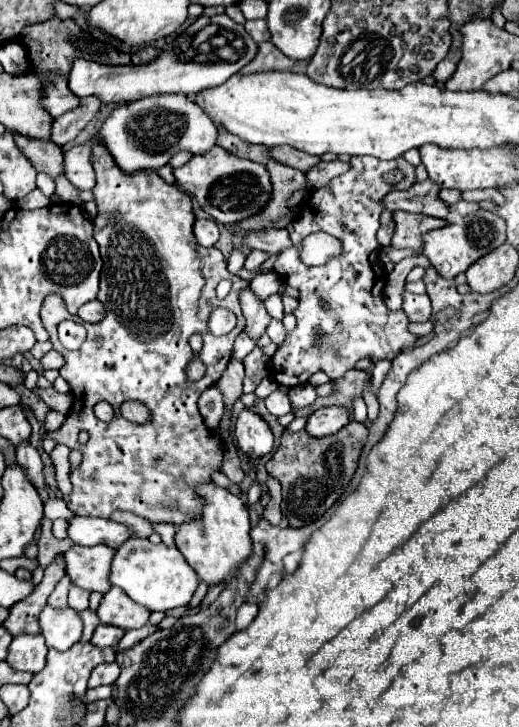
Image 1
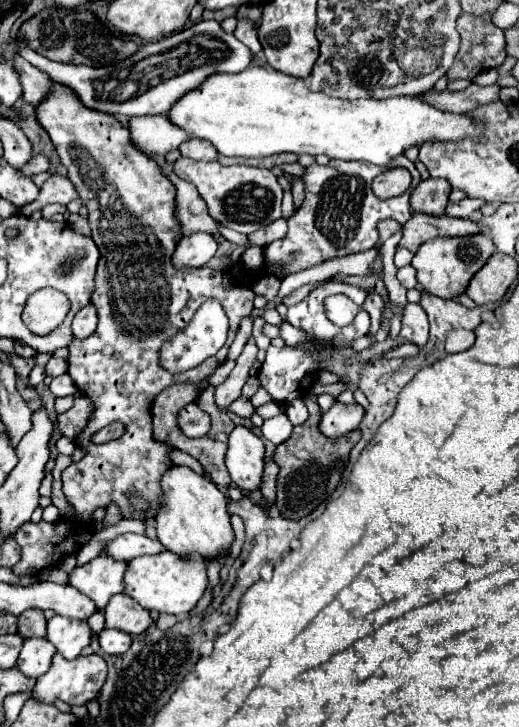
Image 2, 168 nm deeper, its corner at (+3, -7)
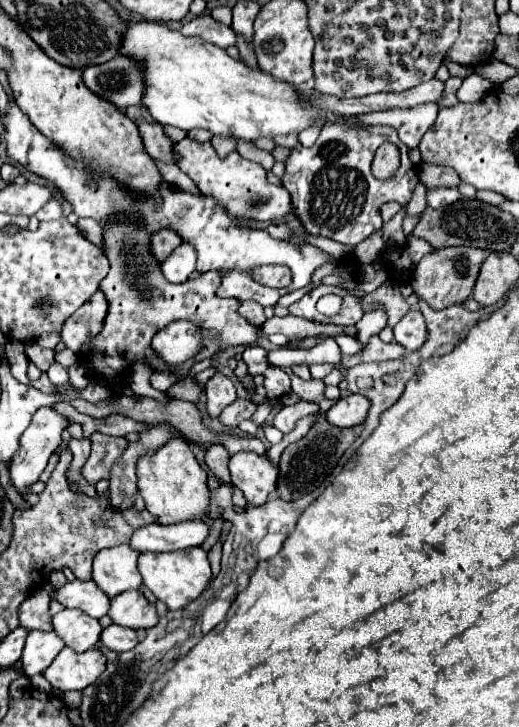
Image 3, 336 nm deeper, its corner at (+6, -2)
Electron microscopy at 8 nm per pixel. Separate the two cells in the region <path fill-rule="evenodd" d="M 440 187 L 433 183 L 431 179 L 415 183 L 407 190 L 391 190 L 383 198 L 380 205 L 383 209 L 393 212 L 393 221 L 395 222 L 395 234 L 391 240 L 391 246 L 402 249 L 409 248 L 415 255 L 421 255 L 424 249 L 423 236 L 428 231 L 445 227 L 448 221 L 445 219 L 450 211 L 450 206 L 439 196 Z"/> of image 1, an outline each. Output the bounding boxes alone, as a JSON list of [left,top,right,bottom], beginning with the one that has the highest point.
[[380,179,450,219],[390,211,448,255]]

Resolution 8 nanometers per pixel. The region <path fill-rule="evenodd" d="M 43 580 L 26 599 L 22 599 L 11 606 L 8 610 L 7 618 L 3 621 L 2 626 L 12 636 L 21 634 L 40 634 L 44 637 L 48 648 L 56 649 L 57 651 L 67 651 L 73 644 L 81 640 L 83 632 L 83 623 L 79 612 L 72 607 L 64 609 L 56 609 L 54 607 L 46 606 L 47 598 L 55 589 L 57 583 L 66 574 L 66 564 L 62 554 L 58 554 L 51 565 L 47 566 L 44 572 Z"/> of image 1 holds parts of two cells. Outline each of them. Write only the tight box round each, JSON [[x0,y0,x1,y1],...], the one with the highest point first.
[[2,554,66,636],[38,606,83,651]]

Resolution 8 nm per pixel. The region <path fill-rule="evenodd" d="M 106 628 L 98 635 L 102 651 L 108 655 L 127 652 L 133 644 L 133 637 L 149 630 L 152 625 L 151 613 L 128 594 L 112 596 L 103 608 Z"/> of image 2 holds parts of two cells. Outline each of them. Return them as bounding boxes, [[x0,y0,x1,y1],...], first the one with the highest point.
[[103,593,152,637],[98,629,133,655]]

